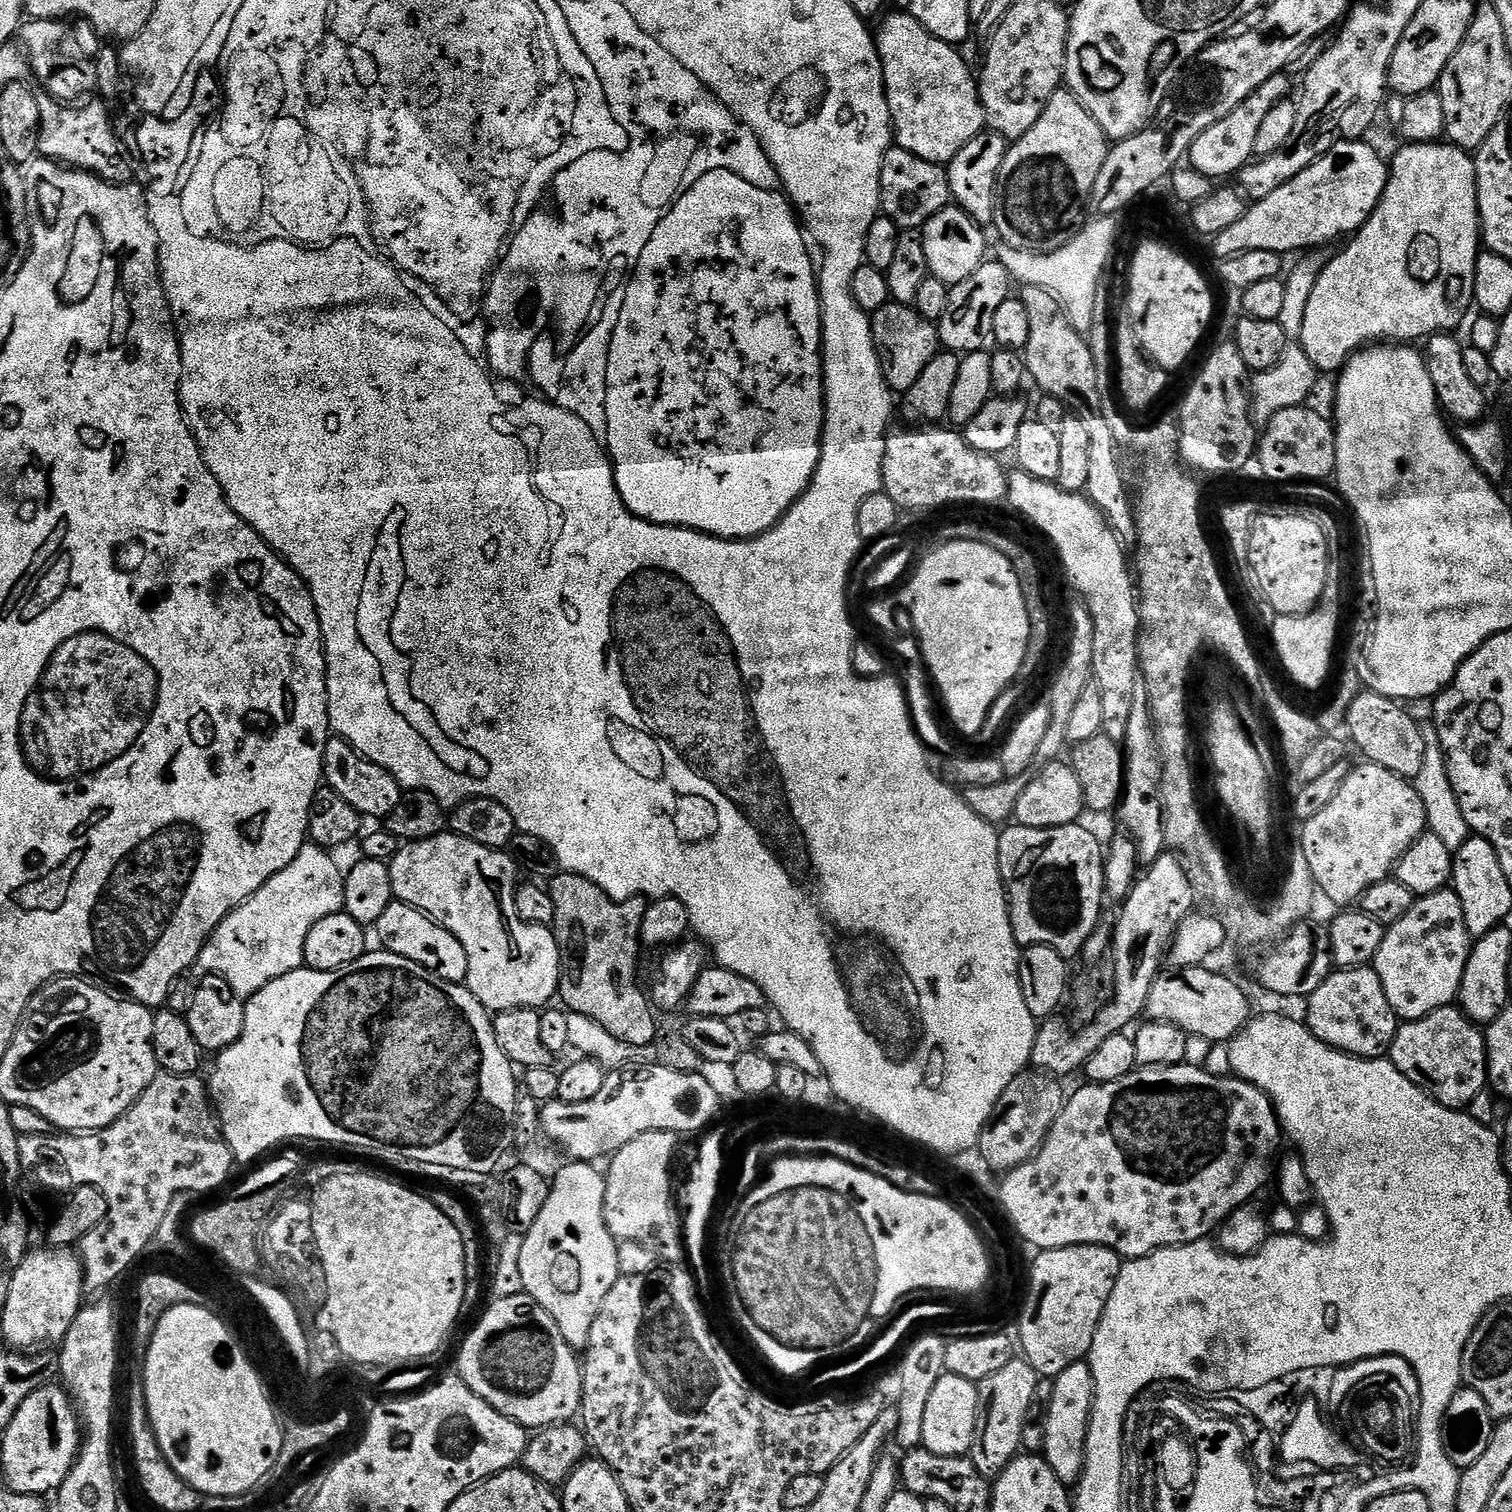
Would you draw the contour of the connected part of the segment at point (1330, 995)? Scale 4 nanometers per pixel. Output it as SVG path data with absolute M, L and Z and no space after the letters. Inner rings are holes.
M1370 966L1333 971L1332 975L1326 978L1326 982L1322 982L1322 986L1318 986L1318 990L1314 990L1314 994L1307 997L1306 1004L1308 1004L1308 1016L1306 1015L1308 1029L1322 1042L1363 1060L1378 1060L1389 1055L1396 1037L1398 1021L1390 1002L1386 1002L1382 981Z

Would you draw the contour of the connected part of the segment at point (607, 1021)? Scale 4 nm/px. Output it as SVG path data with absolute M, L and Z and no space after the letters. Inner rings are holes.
M563 870L557 871L546 887L554 902L551 927L556 933L563 969L559 995L564 996L567 1011L594 1018L594 1022L614 1034L618 1042L630 1042L630 1046L656 1044L657 1013L645 989L643 992L636 985L636 963L642 949L642 918L649 901L643 896L611 900L594 882Z

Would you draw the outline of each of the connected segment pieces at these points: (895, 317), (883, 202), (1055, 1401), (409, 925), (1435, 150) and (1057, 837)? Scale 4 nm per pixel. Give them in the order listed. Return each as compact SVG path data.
M889 302L882 310L871 313L874 346L882 366L884 381L893 393L902 394L918 382L922 370L941 351L940 333L937 325L931 320L922 318L916 313L915 307L907 304Z
M891 147L882 158L880 171L880 206L883 215L889 216L902 230L920 230L934 214L949 207L952 191L947 171L934 162L910 154L910 150Z
M1087 1359L1074 1362L1074 1366L1066 1366L1062 1374L1053 1380L1054 1394L1046 1401L1048 1413L1042 1417L1044 1426L1044 1451L1045 1462L1058 1474L1058 1482L1065 1486L1079 1485L1084 1475L1084 1451L1088 1427L1092 1417L1092 1399L1094 1398L1094 1378L1092 1368Z
M393 902L382 914L382 918L378 918L374 932L380 939L379 947L383 951L410 958L410 962L418 962L418 966L430 970L438 978L451 984L464 984L467 981L470 962L466 958L462 942L458 942L458 938L454 938L450 930L446 930L439 922L431 920L425 912L419 912L411 904Z
M1433 142L1430 144L1405 143L1404 148L1396 152L1396 157L1390 160L1388 169L1388 185L1372 212L1372 216L1359 232L1347 241L1348 244L1329 264L1325 263L1320 269L1320 274L1314 282L1314 290L1310 290L1310 302L1306 302L1306 310L1302 318L1302 326L1298 330L1299 347L1303 348L1306 358L1316 367L1317 373L1339 373L1356 353L1367 349L1371 340L1375 342L1409 342L1420 340L1437 334L1452 334L1456 327L1464 320L1464 315L1474 304L1474 270L1476 259L1482 251L1482 237L1480 235L1480 211L1478 210L1478 194L1476 193L1476 166L1473 157L1463 148L1457 148L1451 142Z
M1013 823L1011 826L1005 827L1000 832L1000 841L998 842L998 862L1000 863L1000 876L1004 880L1004 892L1008 895L1008 913L1010 914L1010 922L1014 930L1014 938L1016 943L1029 948L1030 946L1050 946L1050 950L1058 950L1058 954L1062 954L1065 958L1079 957L1083 953L1086 942L1090 938L1090 934L1094 934L1094 930L1101 927L1100 911L1106 905L1106 897L1104 895L1104 862L1106 859L1105 849L1100 848L1100 840L1088 828L1083 828L1083 823L1067 824L1066 826L1054 826L1053 828L1027 828L1021 824Z

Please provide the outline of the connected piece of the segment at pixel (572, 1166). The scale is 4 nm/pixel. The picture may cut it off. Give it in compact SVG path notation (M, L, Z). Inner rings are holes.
M568 1162L565 1165L556 1177L551 1177L542 1214L538 1214L534 1226L523 1233L520 1269L524 1292L532 1296L534 1302L538 1302L538 1306L554 1318L554 1322L558 1322L558 1330L562 1330L562 1338L566 1338L568 1345L582 1350L588 1345L590 1326L594 1326L594 1318L598 1318L598 1310L602 1310L606 1294L610 1294L614 1282L621 1277L616 1249L618 1241L610 1234L604 1217L605 1173L588 1162Z

